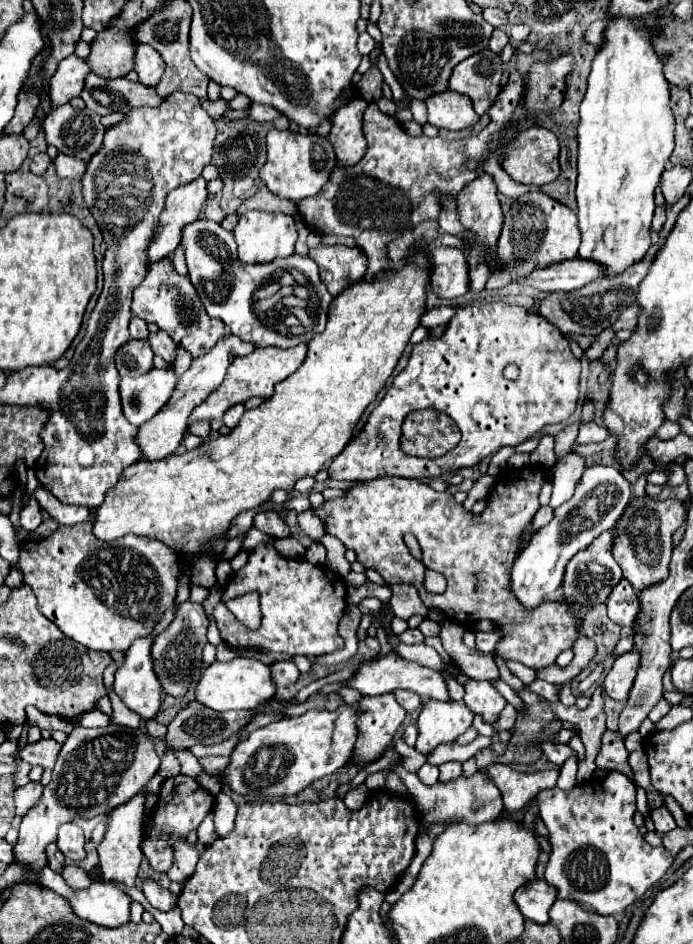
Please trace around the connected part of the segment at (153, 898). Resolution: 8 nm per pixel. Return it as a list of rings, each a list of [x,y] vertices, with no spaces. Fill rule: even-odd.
[[[144,878],[142,882],[142,892],[146,896],[146,900],[156,908],[156,910],[162,910],[162,912],[168,912],[176,906],[176,900],[178,896],[172,894],[168,888],[162,888],[156,880],[152,878]]]

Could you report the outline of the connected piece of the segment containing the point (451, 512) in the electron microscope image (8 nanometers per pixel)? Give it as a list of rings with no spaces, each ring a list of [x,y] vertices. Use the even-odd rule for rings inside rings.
[[[534,466],[522,472],[510,468],[502,470],[496,476],[486,510],[474,514],[454,502],[450,492],[436,492],[420,480],[378,478],[354,484],[344,500],[324,502],[314,512],[324,520],[328,534],[354,550],[358,562],[376,570],[386,582],[416,586],[428,608],[436,608],[456,622],[474,624],[478,620],[492,620],[496,628],[502,630],[496,652],[504,660],[516,660],[528,668],[540,670],[554,664],[560,652],[572,648],[580,626],[576,610],[566,606],[566,602],[548,600],[530,610],[510,594],[510,570],[514,558],[522,552],[522,538],[526,542],[532,538],[528,534],[524,536],[524,530],[532,524],[540,508],[538,494],[544,482],[546,474]],[[404,534],[416,536],[422,548],[420,560],[410,554],[404,544]],[[426,568],[444,574],[448,580],[442,594],[432,594],[424,588]]]

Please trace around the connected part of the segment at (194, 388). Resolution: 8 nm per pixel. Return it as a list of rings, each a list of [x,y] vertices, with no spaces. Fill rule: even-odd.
[[[224,338],[224,342],[214,346],[214,350],[210,350],[208,354],[204,354],[200,358],[194,358],[188,372],[184,372],[180,376],[178,390],[174,390],[174,394],[170,396],[170,402],[166,402],[166,406],[154,418],[150,418],[150,422],[144,422],[138,428],[136,442],[138,442],[140,450],[142,450],[142,458],[154,462],[154,460],[170,456],[182,444],[184,432],[188,430],[188,416],[192,414],[192,410],[206,398],[206,394],[210,394],[212,390],[216,390],[222,384],[226,368],[230,366],[230,362],[238,354],[250,354],[252,350],[254,350],[254,346],[248,344],[248,342],[242,342],[238,338]],[[222,358],[224,358],[224,362],[222,362]]]

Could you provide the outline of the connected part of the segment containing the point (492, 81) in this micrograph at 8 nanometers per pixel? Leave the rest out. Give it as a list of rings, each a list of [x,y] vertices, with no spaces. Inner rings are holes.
[[[488,48],[460,62],[450,76],[450,90],[470,96],[474,112],[482,116],[500,92],[502,58]]]

